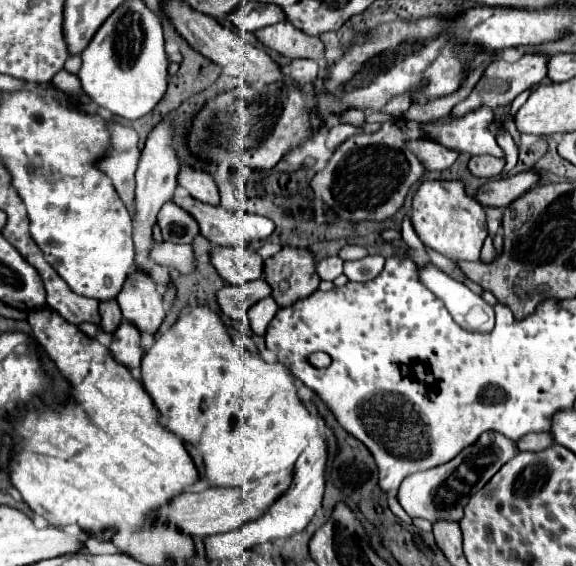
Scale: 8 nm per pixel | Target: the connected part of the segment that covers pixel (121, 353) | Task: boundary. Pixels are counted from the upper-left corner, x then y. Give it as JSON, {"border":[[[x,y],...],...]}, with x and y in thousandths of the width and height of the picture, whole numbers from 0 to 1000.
{"border":[[[210,567],[210,574],[196,588],[196,606],[189,617],[196,631],[217,648],[241,648],[248,631],[241,581],[224,567]]]}

